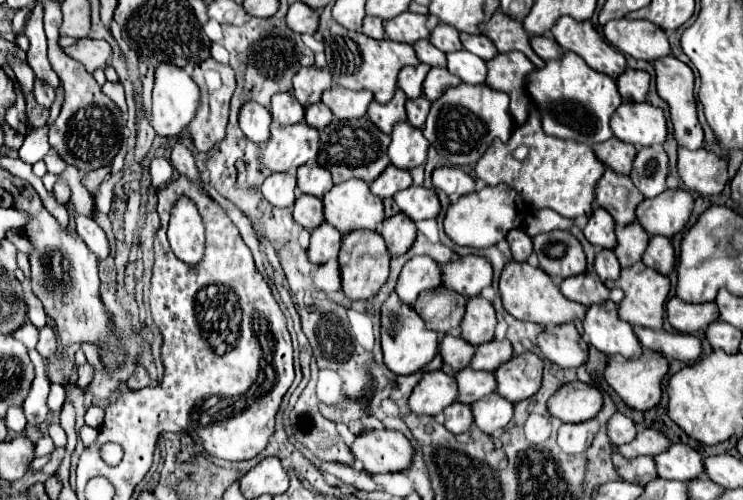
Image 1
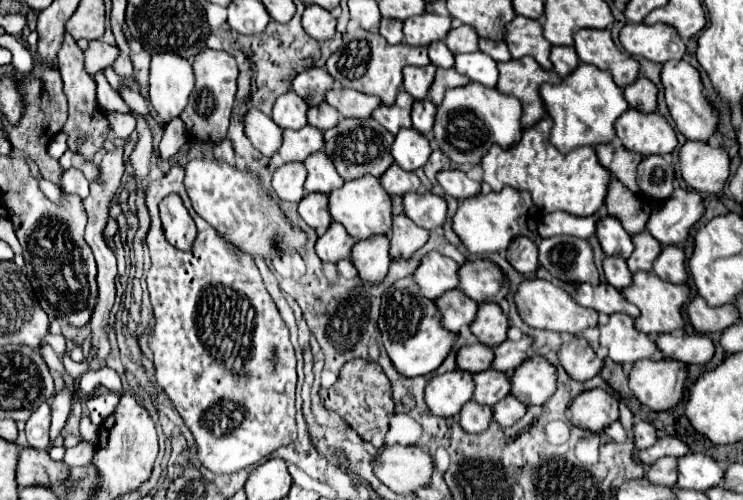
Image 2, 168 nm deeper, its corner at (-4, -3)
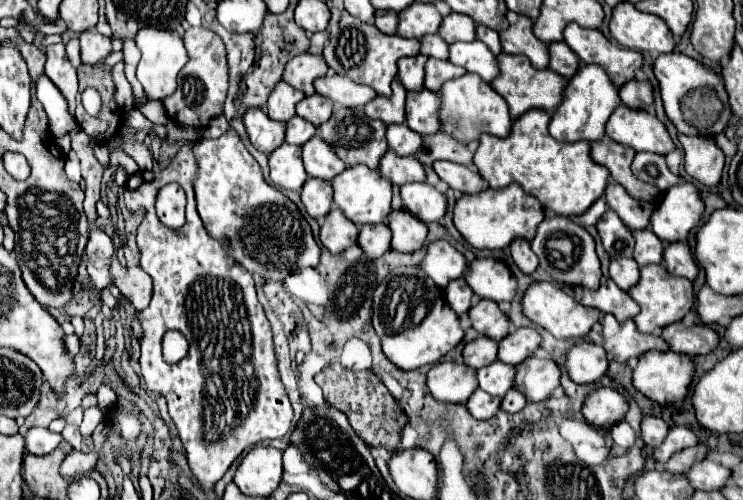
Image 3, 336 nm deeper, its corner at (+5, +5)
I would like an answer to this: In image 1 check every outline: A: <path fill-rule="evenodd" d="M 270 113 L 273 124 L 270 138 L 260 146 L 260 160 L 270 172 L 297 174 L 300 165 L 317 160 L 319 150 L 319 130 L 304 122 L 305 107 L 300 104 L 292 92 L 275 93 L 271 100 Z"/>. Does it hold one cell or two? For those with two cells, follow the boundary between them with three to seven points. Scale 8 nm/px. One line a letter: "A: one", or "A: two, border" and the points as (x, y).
A: two, border (303, 121), (289, 125), (274, 123)

